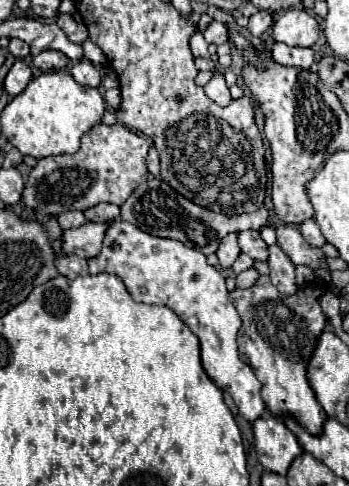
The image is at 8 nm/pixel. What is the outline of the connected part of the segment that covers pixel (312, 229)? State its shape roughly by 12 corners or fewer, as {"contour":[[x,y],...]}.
{"contour":[[314,219],[300,225],[300,233],[310,245],[326,243]]}

